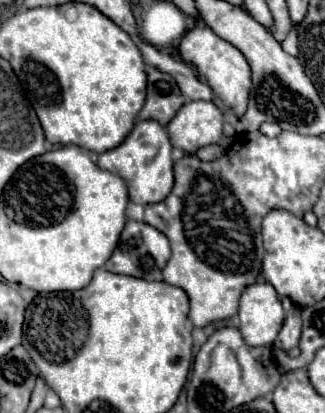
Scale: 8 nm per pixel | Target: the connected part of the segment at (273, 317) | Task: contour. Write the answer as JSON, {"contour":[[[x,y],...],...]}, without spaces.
{"contour":[[[252,284],[240,298],[240,332],[250,346],[272,346],[282,322],[284,308],[272,284]]]}

